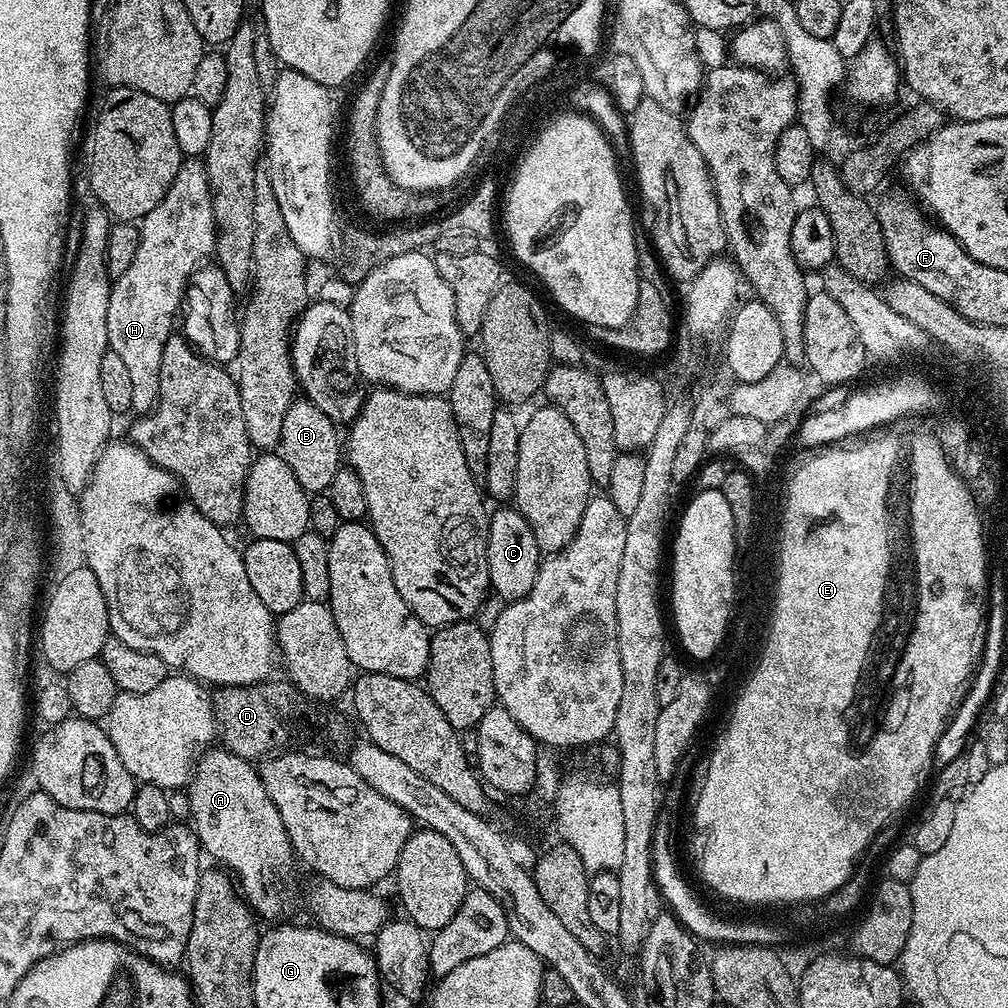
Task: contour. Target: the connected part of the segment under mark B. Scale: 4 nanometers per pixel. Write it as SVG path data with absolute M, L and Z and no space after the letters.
M306 398L295 399L289 406L282 423L278 452L305 492L325 493L342 466L342 440L341 437L339 440L338 432L333 420Z

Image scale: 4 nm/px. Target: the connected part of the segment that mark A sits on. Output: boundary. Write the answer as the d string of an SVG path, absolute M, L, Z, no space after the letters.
M223 746L209 747L197 759L194 775L188 781L186 791L190 798L190 824L200 840L201 849L207 855L209 852L217 860L213 860L217 865L231 873L241 896L257 917L265 916L272 920L268 922L279 921L283 917L280 915L292 904L292 892L288 887L292 884L294 853L282 822L282 814L278 814L278 806L270 802L270 794L266 794L266 786L262 786L257 765L253 761L243 760Z

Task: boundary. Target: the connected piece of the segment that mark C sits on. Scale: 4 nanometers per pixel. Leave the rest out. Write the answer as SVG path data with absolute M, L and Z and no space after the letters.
M500 506L488 521L488 549L486 550L486 566L488 567L488 583L493 593L501 596L501 601L511 602L530 594L534 586L534 578L538 578L538 570L542 553L538 546L538 538L534 538L534 530L530 530L530 522L515 506Z

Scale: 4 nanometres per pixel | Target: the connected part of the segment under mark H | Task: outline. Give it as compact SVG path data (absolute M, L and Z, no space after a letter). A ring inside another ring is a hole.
M184 158L180 169L162 202L150 210L138 224L140 237L138 251L134 253L134 262L126 274L111 281L110 307L106 309L106 334L108 346L114 354L122 357L131 379L132 412L147 414L156 406L158 398L158 374L162 370L162 346L174 335L172 323L177 323L178 313L184 303L184 291L188 289L188 280L203 264L213 259L216 250L216 219L212 205L212 191L208 185L208 171L203 159Z

